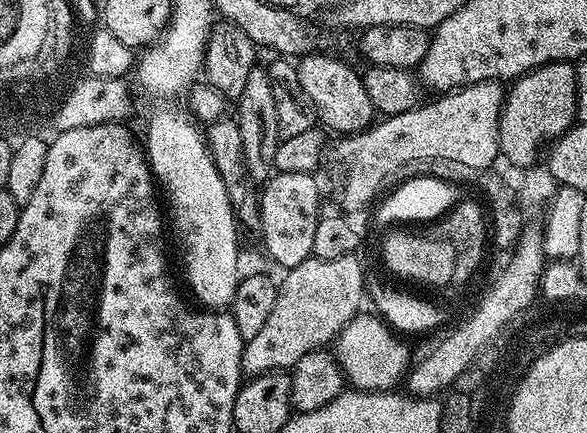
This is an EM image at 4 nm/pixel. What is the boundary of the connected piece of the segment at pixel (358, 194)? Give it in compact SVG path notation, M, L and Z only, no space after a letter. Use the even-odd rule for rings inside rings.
M482 81L465 85L462 89L453 89L436 96L436 101L424 100L409 111L401 111L401 115L383 117L361 133L343 135L329 153L329 161L343 167L343 185L335 189L339 201L348 209L348 214L370 206L384 192L383 184L398 169L411 165L414 161L452 161L455 165L464 165L467 169L487 169L496 160L500 160L499 152L499 116L503 110L505 89L498 81Z

